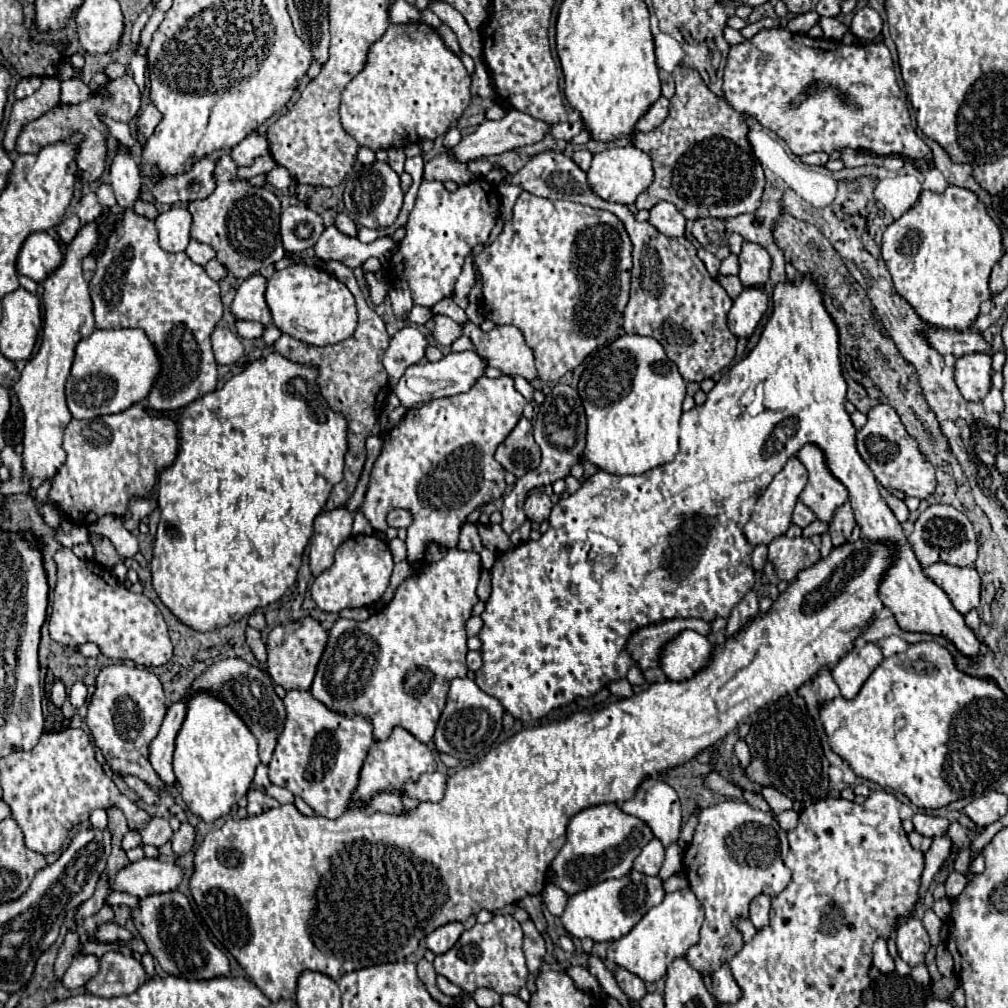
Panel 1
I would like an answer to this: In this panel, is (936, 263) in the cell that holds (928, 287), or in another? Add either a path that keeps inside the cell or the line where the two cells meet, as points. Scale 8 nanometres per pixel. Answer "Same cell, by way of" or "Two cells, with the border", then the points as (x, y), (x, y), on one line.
Same cell, by way of (928, 273)

